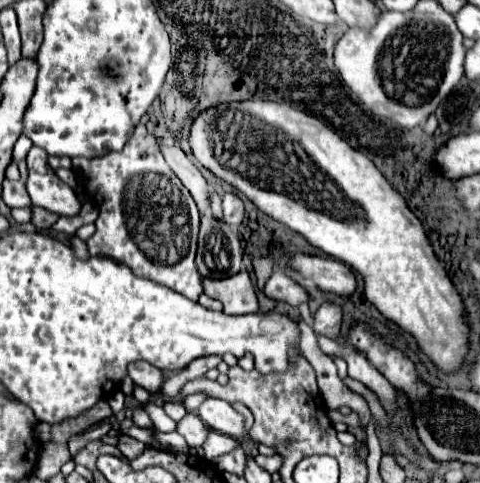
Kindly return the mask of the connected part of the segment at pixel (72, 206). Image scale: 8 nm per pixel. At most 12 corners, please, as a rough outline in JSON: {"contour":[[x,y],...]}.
{"contour":[[28,151],[26,189],[34,207],[60,217],[80,213],[76,193],[48,165],[46,151]]}

